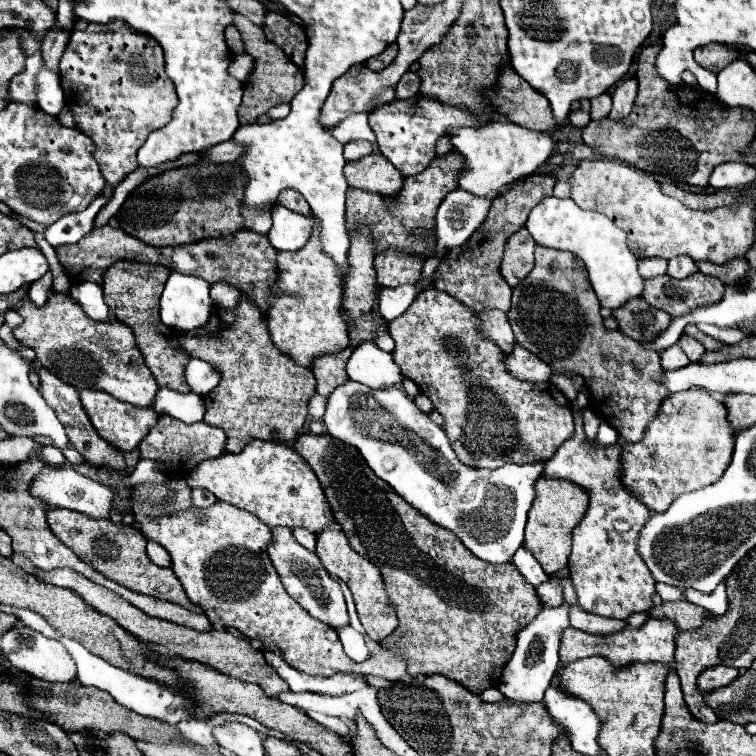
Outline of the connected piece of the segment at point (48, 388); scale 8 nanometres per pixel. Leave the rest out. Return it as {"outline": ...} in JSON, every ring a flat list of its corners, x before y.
{"outline":[[39,368,39,378,41,378,41,394,43,398,47,400,47,404,51,404,51,408,55,410,59,422,65,426,65,432,73,444,73,448,87,460,91,462,93,466,95,464,109,464,111,468,119,468,119,470,125,470,125,460,121,458,121,454,107,442,103,442,103,438,99,438,99,434,95,432,81,400,79,400,79,390,61,382,57,376,53,376,49,370,45,368]]}

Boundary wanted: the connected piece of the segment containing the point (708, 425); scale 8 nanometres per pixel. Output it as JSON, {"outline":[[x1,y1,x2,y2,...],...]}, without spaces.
{"outline":[[703,388,671,394,647,426,641,442,631,444,619,438,619,444,623,446,621,480,649,510,665,512,677,496,705,488,723,476,733,456,733,442,735,432,727,422,727,410,717,396]]}

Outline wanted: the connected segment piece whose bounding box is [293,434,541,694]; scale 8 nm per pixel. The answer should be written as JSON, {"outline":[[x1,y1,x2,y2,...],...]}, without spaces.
{"outline":[[301,434,297,436,293,448,319,476,335,522,341,524,341,530,351,542,351,548,379,566,383,574,385,588,399,616,399,626,381,644,385,644,385,648,399,648,405,654,407,672,411,676,443,674,475,694,495,686,499,682,497,672,503,670,511,658,511,652,515,650,517,632,523,630,541,608,541,600,535,594,535,588,523,578,515,564,489,564,473,556,457,536,445,528,439,528,437,524,431,524,427,516,415,512,415,508,411,508,411,504,395,494,389,484,379,480,371,468,367,468,363,456,359,456,359,452,355,452,355,448,349,444,343,444,329,434]]}

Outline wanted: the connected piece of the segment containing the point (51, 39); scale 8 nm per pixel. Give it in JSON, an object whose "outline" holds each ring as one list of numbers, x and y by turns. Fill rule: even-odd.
{"outline":[[51,28,43,38,43,44,41,44,43,62,55,72,59,72,59,60,65,52,67,42,69,42,69,32,63,32,61,28]]}

